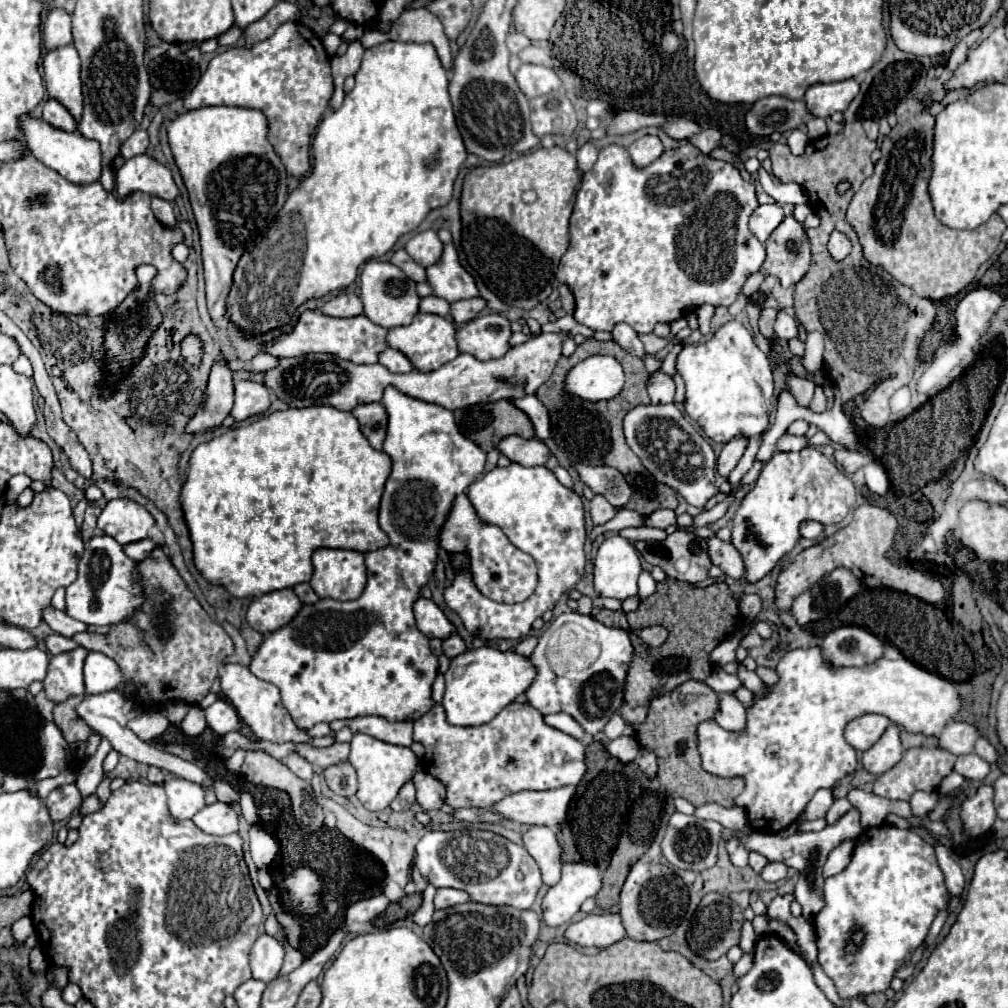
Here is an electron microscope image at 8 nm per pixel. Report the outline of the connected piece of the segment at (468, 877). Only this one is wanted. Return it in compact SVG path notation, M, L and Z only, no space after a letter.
M456 830L456 832L426 832L416 844L416 868L426 878L426 882L436 888L458 888L470 892L470 898L480 904L510 904L514 908L530 908L536 900L536 894L542 886L540 870L534 858L526 852L524 846L518 846L506 840L500 834L486 830Z

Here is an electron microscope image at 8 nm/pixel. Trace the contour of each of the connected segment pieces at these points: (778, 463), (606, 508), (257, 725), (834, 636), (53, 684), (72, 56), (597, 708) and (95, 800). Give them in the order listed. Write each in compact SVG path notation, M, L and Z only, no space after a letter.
M816 448L800 452L776 450L732 518L732 544L744 558L746 580L758 582L764 578L798 544L798 528L804 520L816 520L824 526L840 524L854 502L856 488L850 476L838 470L834 460L824 452Z
M594 496L594 500L590 502L590 514L592 514L594 524L604 524L604 522L612 520L616 512L618 510L604 496Z
M226 664L224 666L224 672L220 676L220 682L222 682L222 694L230 700L230 704L234 704L238 716L250 726L250 730L260 740L268 740L268 742L276 742L276 744L304 742L306 740L306 734L294 724L292 716L282 706L280 690L274 684L256 678L250 672L248 666L242 666L242 664Z
M840 626L826 634L822 658L828 666L848 668L866 666L884 656L884 642L858 626Z
M76 648L74 652L52 656L50 670L44 680L44 692L48 700L60 704L72 696L86 694L84 676L82 676L86 654L88 654L86 648Z
M72 44L56 48L44 58L44 80L50 98L58 100L80 122L82 118L82 82L80 58Z
M578 612L560 614L544 630L538 646L530 654L538 676L526 690L528 704L542 714L566 712L584 728L588 736L594 736L602 732L612 714L622 708L632 658L634 646L626 630L604 626L596 618L582 616Z
M92 794L92 796L84 798L84 802L80 806L80 812L82 814L90 814L90 812L98 812L100 808L102 808L102 800L96 794Z

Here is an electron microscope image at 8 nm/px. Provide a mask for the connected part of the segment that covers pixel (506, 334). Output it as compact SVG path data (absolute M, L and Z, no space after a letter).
M498 312L486 314L486 316L478 316L474 320L470 320L464 328L458 330L458 350L460 352L470 352L474 358L478 360L494 360L494 358L502 358L508 350L510 350L510 320Z

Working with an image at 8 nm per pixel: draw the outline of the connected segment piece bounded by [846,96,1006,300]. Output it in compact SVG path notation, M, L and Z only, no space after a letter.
M906 98L898 104L896 116L898 124L892 128L890 136L882 142L882 158L876 162L876 170L870 178L864 180L860 190L854 194L846 220L856 230L860 244L864 248L866 260L872 264L882 266L886 272L890 272L896 280L902 284L914 288L914 292L922 298L930 300L942 300L948 296L956 296L962 292L976 276L978 268L994 254L994 250L1000 244L1000 236L1006 230L1004 220L994 214L988 222L984 222L976 230L954 230L944 226L936 214L934 206L928 194L928 182L932 176L932 152L934 152L934 124L936 116L930 114L930 98Z

